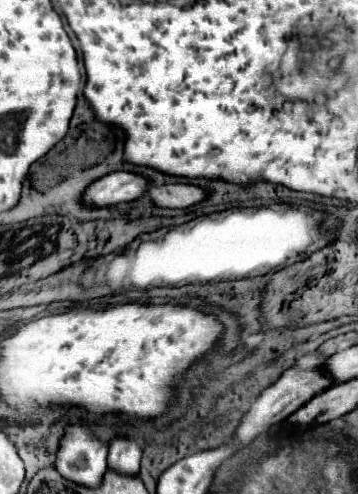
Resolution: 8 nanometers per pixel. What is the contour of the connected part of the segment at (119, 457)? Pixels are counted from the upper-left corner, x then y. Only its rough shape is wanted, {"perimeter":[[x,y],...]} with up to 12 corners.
{"perimeter":[[132,438],[110,440],[108,466],[140,472],[142,448]]}

